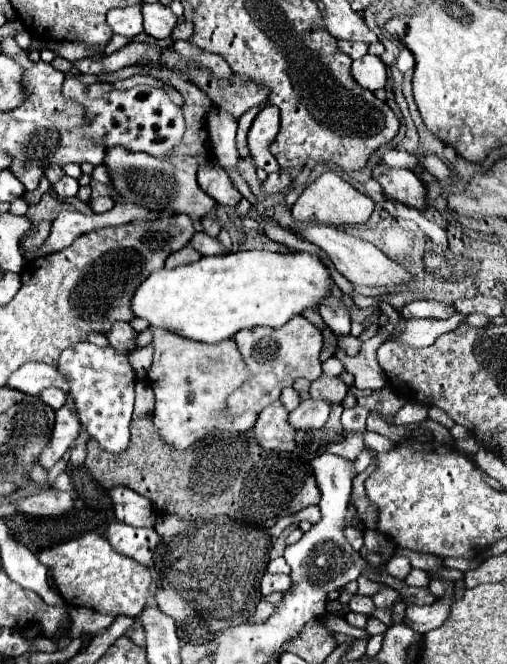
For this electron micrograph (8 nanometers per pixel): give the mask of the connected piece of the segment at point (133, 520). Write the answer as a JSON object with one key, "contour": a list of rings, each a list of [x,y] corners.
{"contour":[[[118,485],[112,487],[108,491],[112,503],[114,503],[114,513],[118,517],[118,521],[134,525],[134,527],[152,527],[156,521],[156,511],[152,507],[152,503],[138,495],[136,491]]]}

